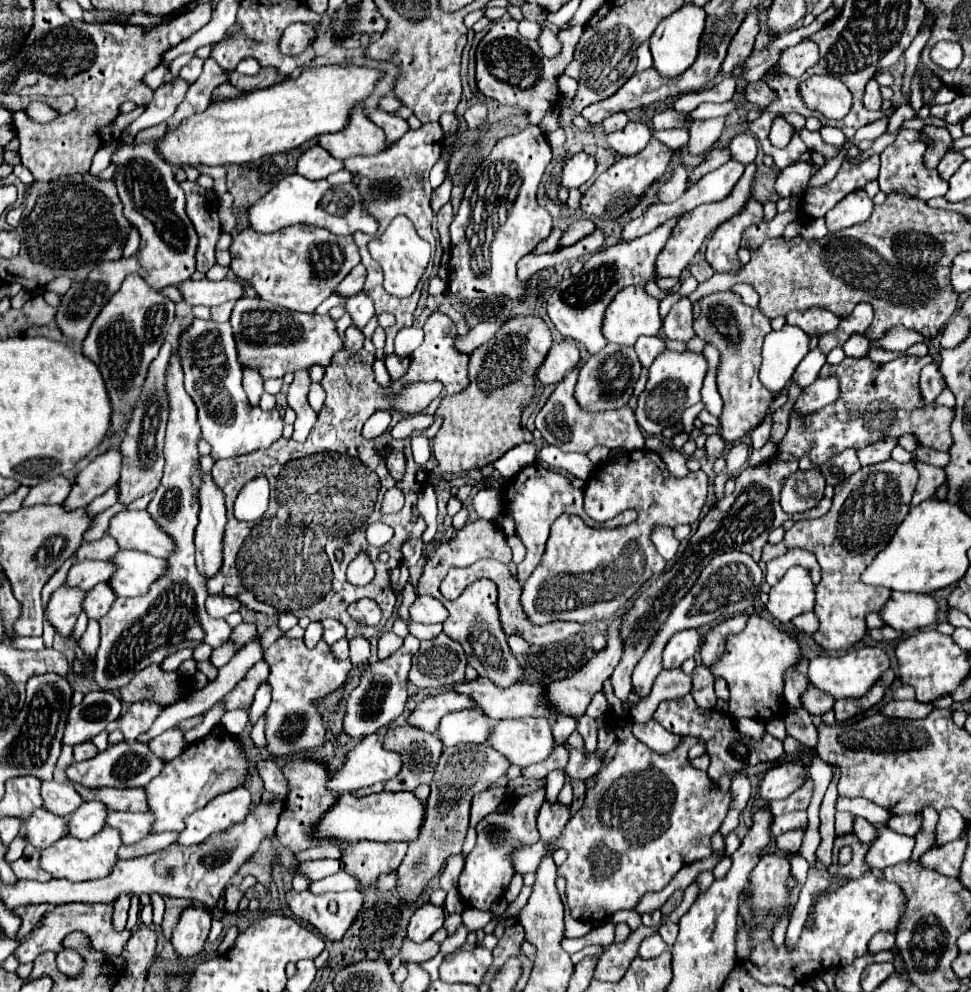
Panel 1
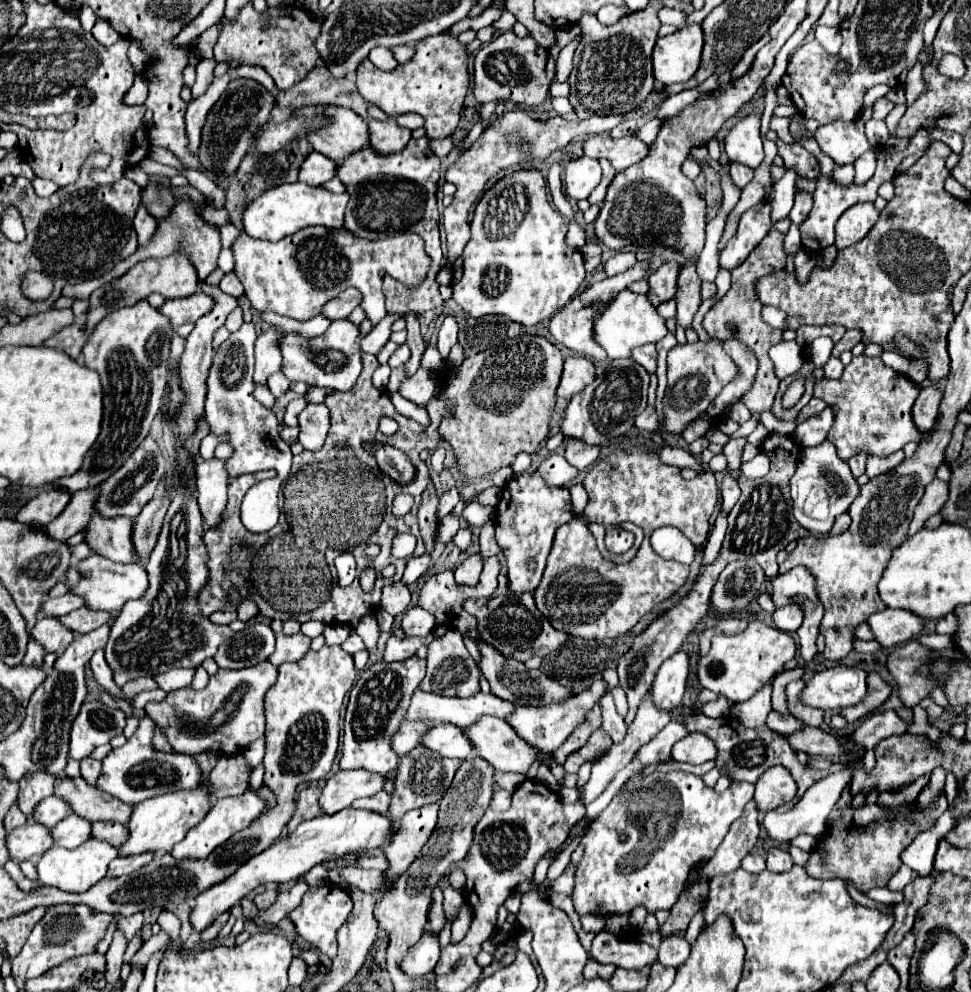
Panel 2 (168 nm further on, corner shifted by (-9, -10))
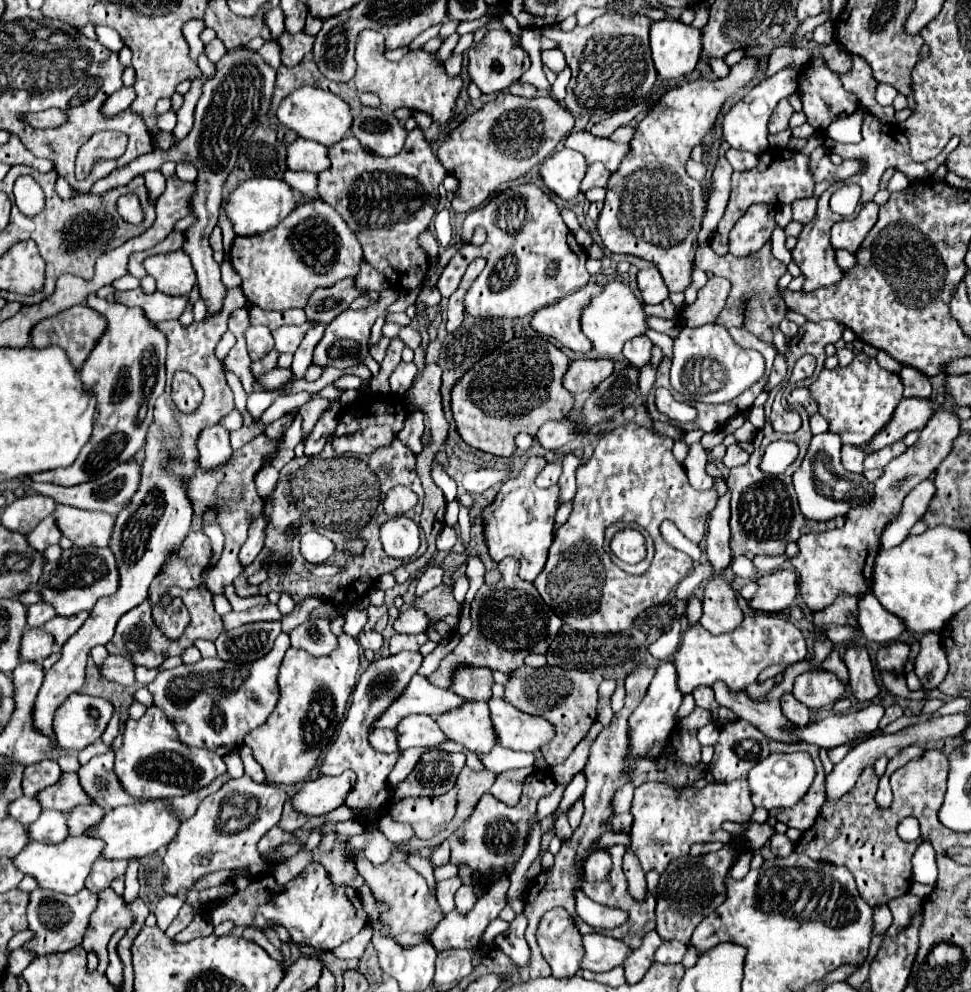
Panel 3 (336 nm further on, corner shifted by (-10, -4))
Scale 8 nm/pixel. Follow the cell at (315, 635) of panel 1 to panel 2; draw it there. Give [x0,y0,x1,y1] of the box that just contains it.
[322,624,350,646]

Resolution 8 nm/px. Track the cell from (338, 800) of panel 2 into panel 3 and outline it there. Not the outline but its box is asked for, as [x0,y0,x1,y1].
[291,772,353,816]

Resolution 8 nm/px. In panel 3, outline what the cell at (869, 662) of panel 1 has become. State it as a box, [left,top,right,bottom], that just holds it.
[791,670,845,710]

